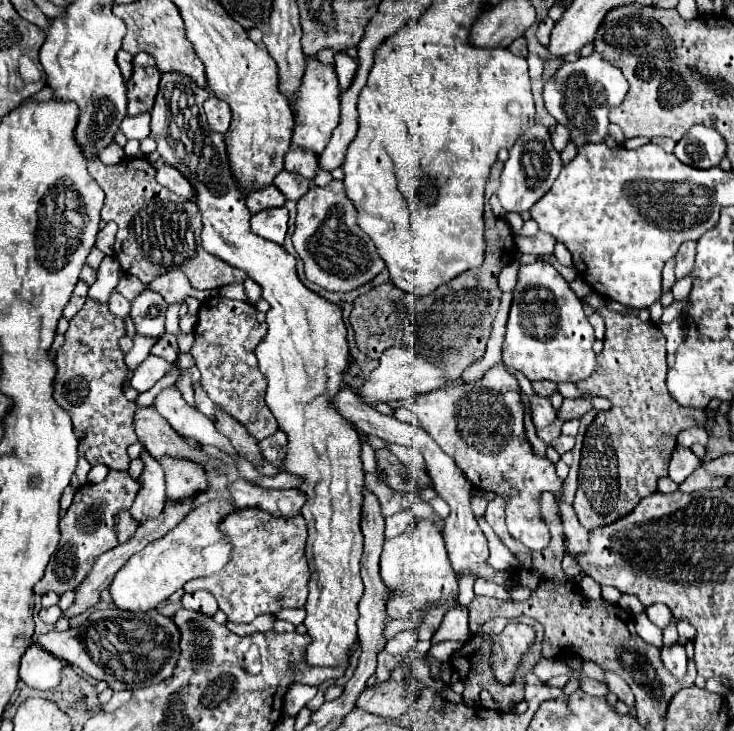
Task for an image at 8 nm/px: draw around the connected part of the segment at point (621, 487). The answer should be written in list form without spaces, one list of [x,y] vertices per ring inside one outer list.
[[[607,304],[601,310],[595,310],[605,320],[605,348],[597,356],[597,370],[591,378],[577,382],[577,388],[591,394],[601,396],[611,402],[609,410],[597,412],[595,420],[587,428],[587,436],[583,440],[581,452],[581,476],[579,488],[573,500],[575,514],[585,528],[599,526],[605,522],[615,522],[617,518],[629,514],[643,496],[649,496],[657,490],[657,480],[667,476],[667,464],[671,452],[675,450],[675,438],[681,430],[693,426],[707,426],[707,414],[699,408],[683,408],[679,406],[667,392],[665,386],[665,336],[653,322],[641,322],[637,310],[627,306],[627,312],[615,312]]]

